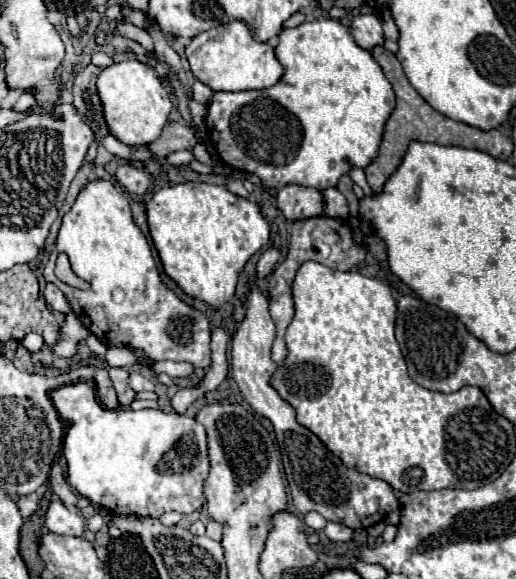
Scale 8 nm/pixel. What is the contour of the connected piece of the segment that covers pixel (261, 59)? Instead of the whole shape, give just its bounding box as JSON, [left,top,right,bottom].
[186,21,284,91]

